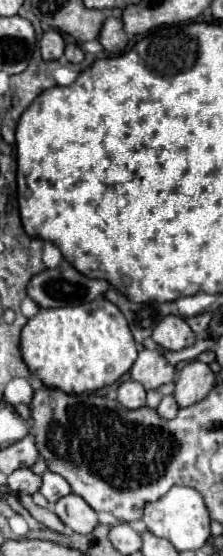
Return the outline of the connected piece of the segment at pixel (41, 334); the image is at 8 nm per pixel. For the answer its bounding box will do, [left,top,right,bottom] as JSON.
[21,298,137,394]

